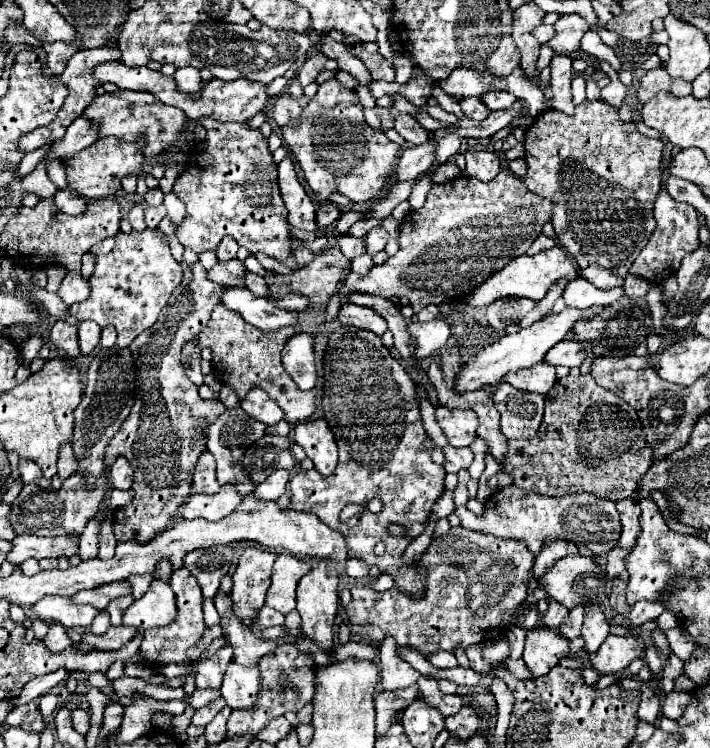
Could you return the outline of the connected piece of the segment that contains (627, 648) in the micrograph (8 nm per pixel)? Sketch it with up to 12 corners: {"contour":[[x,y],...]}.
{"contour":[[609,635],[593,667],[617,673],[645,657],[643,637]]}

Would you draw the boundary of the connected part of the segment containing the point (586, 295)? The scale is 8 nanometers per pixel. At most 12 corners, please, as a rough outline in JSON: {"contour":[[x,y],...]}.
{"contour":[[579,277],[563,291],[567,307],[611,305],[623,289],[603,291]]}

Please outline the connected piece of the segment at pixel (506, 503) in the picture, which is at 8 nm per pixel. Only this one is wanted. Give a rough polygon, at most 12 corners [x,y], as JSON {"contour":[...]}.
{"contour":[[499,489],[461,527],[517,539],[537,555],[565,539],[601,555],[617,545],[613,501]]}

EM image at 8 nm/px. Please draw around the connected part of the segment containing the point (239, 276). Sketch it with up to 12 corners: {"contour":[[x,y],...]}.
{"contour":[[219,261],[207,275],[227,287],[245,287],[243,261]]}

